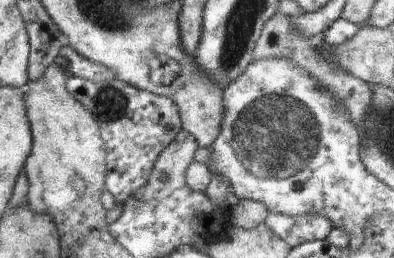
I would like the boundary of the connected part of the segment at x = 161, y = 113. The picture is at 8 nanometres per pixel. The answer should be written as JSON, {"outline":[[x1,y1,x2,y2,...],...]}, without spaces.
{"outline":[[73,76,68,79,67,89,92,112,96,124,99,124,107,150,105,189,123,208,127,200,148,182,152,169,163,157,164,148,183,129,178,105,167,96,136,88,118,78,96,82]]}

